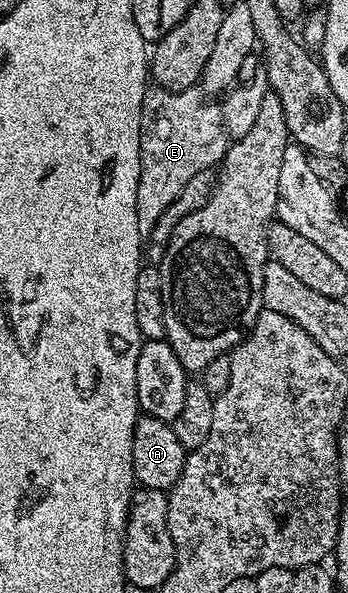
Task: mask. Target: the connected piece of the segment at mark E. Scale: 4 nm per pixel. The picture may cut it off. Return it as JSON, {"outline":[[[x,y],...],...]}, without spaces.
{"outline":[[[152,85],[143,98],[141,112],[141,180],[137,184],[137,224],[139,233],[150,235],[157,224],[161,212],[181,196],[181,188],[189,184],[189,179],[197,172],[212,169],[222,163],[227,152],[229,135],[223,127],[223,111],[218,101],[204,96],[198,89],[166,90],[163,86]]]}

